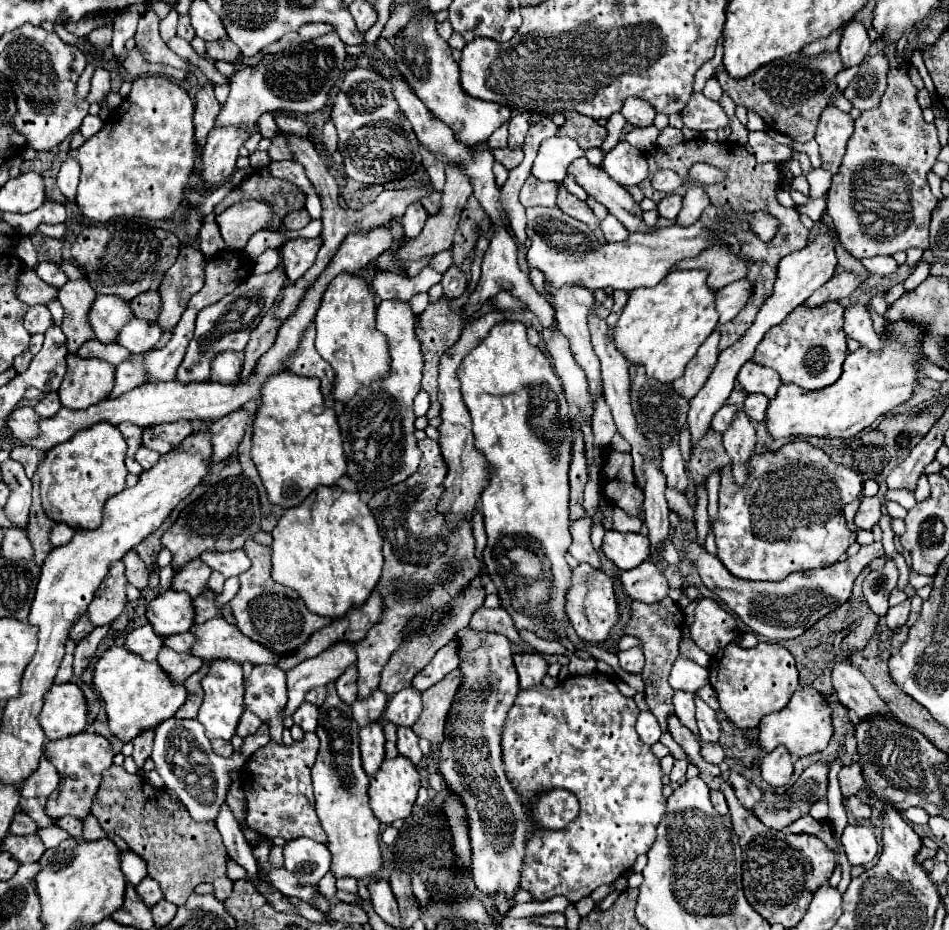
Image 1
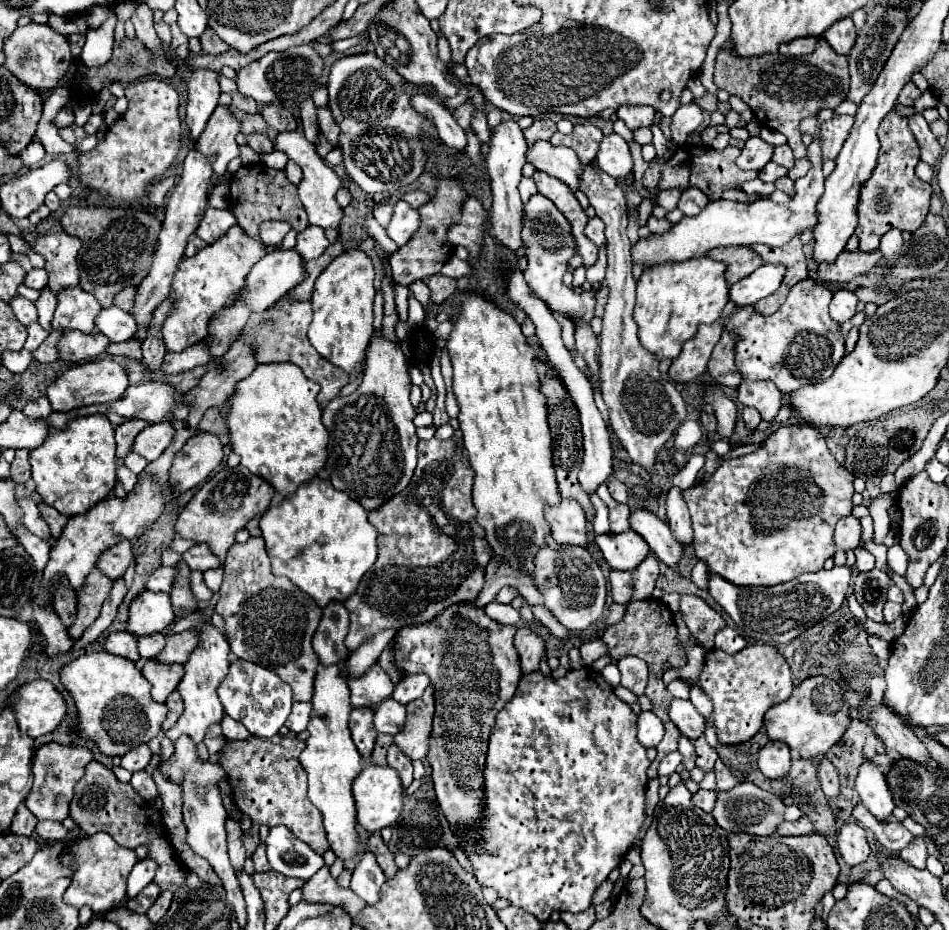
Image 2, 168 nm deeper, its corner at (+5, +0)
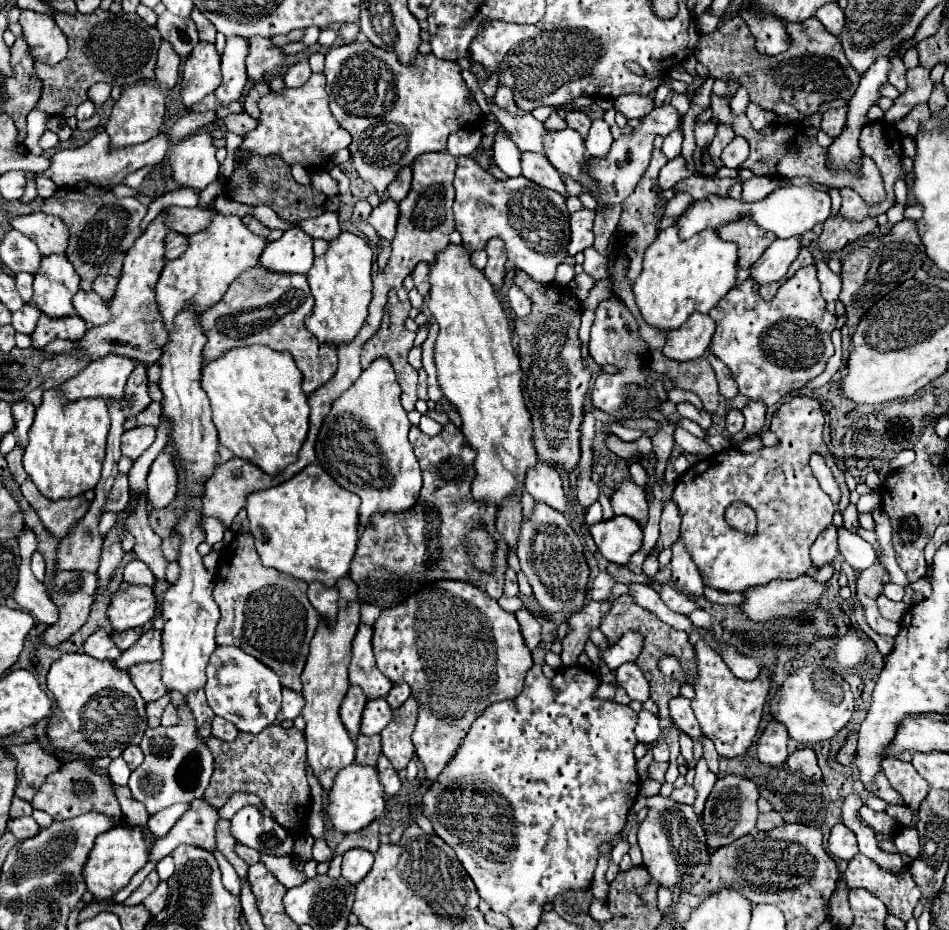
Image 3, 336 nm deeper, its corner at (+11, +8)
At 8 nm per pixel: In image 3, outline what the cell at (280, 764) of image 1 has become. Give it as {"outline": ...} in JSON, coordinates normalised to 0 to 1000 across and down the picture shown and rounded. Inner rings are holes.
{"outline":[[[287,780],[278,784],[278,788],[251,788],[251,792],[242,799],[232,797],[228,792],[219,792],[219,805],[223,805],[226,814],[226,831],[223,840],[215,853],[217,861],[234,868],[247,853],[268,853],[276,859],[278,868],[287,872],[287,878],[299,891],[308,891],[316,896],[316,885],[320,885],[322,874],[327,870],[327,844],[322,838],[322,797],[318,786],[312,782],[299,784],[295,780]]]}

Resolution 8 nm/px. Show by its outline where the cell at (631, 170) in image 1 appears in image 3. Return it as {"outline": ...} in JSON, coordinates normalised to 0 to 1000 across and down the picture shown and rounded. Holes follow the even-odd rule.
{"outline":[[[624,130],[622,143],[617,147],[617,162],[622,169],[639,169],[643,165],[645,158],[645,143],[643,143],[643,134],[639,130]]]}

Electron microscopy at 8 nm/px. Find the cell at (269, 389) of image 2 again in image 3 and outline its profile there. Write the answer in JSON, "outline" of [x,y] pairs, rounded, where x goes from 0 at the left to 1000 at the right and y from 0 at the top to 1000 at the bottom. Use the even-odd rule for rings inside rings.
{"outline":[[[276,371],[242,375],[219,395],[215,392],[213,418],[219,423],[232,476],[249,491],[266,496],[285,511],[312,498],[327,459],[327,435],[318,420],[318,401],[303,377],[287,377]]]}

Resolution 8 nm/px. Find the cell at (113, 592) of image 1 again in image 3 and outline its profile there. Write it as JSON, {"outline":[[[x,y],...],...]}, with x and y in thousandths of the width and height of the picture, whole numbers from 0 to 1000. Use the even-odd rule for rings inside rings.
{"outline":[[[61,614],[57,627],[55,646],[63,655],[63,666],[48,676],[48,694],[61,694],[70,689],[91,670],[101,640],[103,618],[91,614]]]}

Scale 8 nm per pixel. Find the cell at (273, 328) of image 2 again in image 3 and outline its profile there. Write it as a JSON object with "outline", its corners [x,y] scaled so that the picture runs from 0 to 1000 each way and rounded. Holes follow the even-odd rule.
{"outline":[[[274,285],[257,291],[242,304],[234,324],[215,334],[209,343],[211,354],[219,362],[213,380],[215,390],[234,384],[234,380],[247,373],[261,373],[268,369],[280,371],[289,377],[308,380],[314,397],[322,408],[322,412],[318,412],[318,420],[322,425],[331,423],[350,408],[356,395],[356,384],[350,371],[337,371],[333,362],[322,356],[320,341],[329,337],[329,328],[331,322],[327,317],[322,296],[285,294]]]}

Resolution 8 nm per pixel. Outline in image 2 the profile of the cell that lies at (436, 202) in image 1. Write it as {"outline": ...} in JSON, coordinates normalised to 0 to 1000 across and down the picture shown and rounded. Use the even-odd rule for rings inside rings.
{"outline":[[[430,205],[424,214],[428,214],[436,225],[440,225],[440,223],[445,223],[449,216],[453,216],[453,210],[447,208],[447,205]]]}

